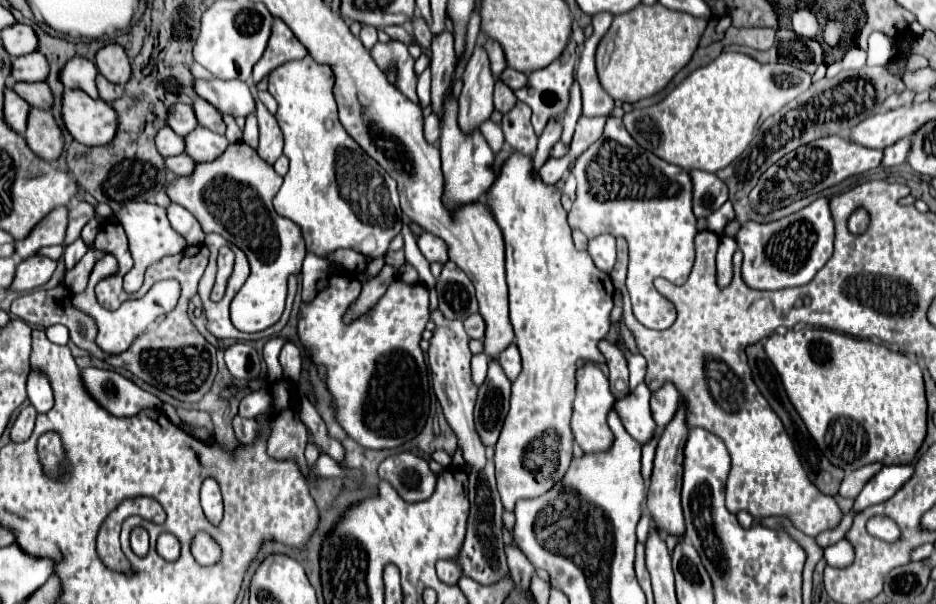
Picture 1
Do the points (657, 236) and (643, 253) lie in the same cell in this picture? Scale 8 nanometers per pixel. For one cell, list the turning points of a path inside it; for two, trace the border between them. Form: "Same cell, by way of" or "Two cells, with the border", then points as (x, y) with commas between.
Same cell, by way of (645, 240)

